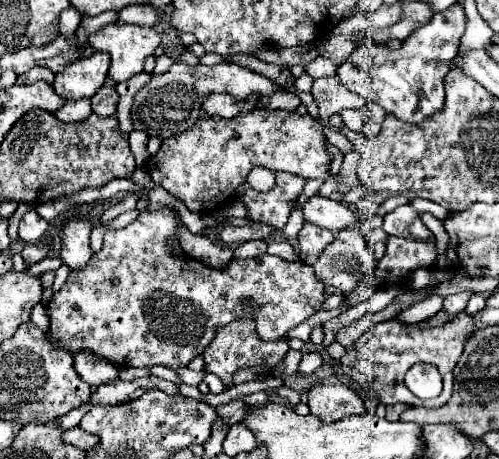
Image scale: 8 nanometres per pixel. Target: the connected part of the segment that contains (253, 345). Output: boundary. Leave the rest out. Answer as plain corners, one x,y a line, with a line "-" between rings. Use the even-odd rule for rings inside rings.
237,319
225,327
221,327
215,335
215,339
209,343
209,347
205,349
203,353
203,359
205,359
205,369
215,373
227,387
231,385
231,377
237,369
245,369
245,367
265,367
267,371
273,371
273,367
285,357
287,353
287,339
281,339
281,341
271,341
271,343
263,343
259,337
257,337
257,331
255,331
255,321
253,319

